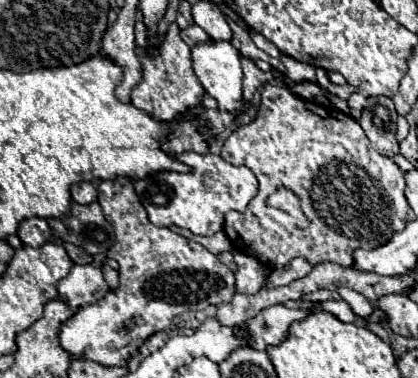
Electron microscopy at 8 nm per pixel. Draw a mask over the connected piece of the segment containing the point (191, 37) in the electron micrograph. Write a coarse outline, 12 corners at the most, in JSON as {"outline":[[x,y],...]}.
{"outline":[[196,23],[180,31],[186,45],[206,41],[208,33]]}

